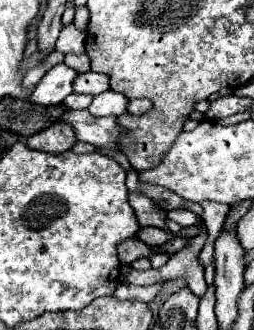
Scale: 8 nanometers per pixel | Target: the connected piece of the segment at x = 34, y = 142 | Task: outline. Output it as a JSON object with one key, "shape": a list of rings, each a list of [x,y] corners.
{"shape":[[[53,123],[51,127],[27,137],[25,145],[35,151],[45,151],[45,153],[63,153],[73,147],[75,143],[75,131],[67,123]]]}

